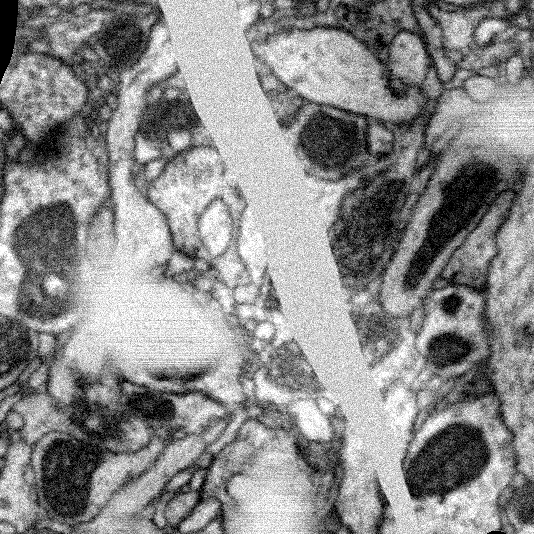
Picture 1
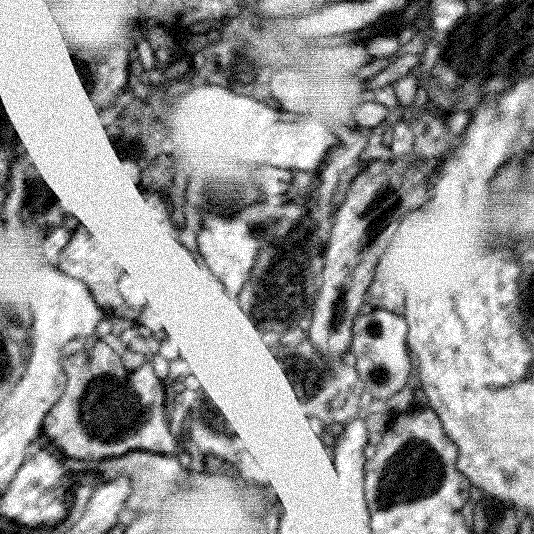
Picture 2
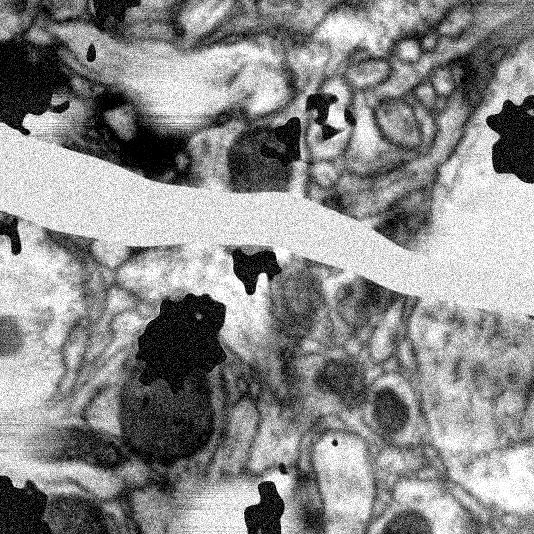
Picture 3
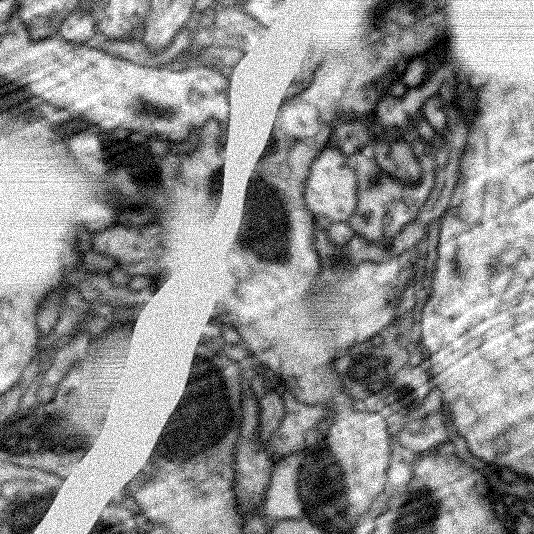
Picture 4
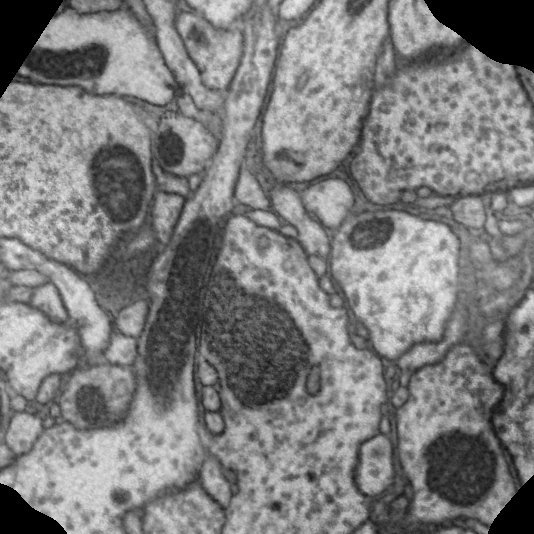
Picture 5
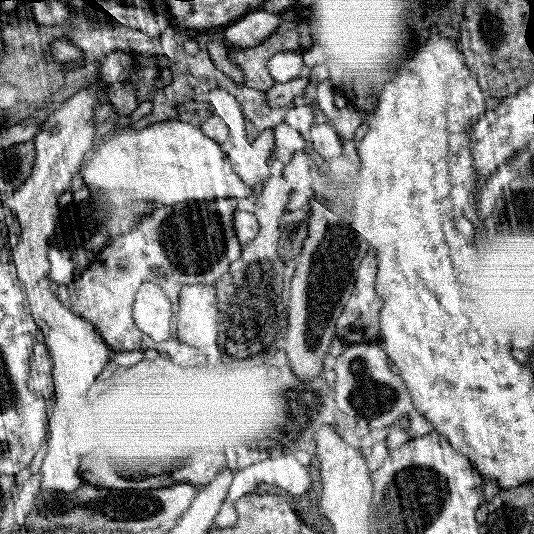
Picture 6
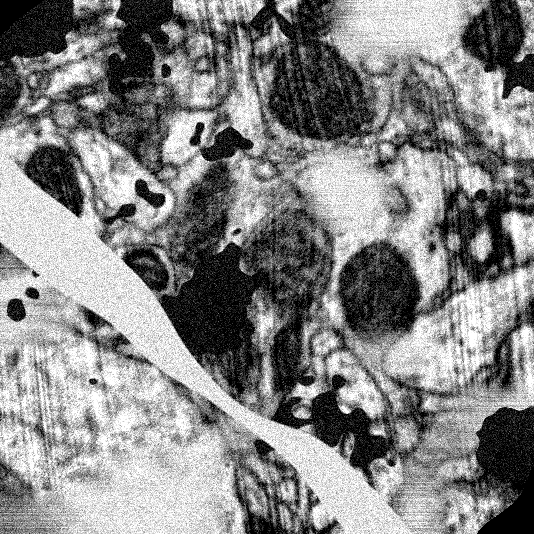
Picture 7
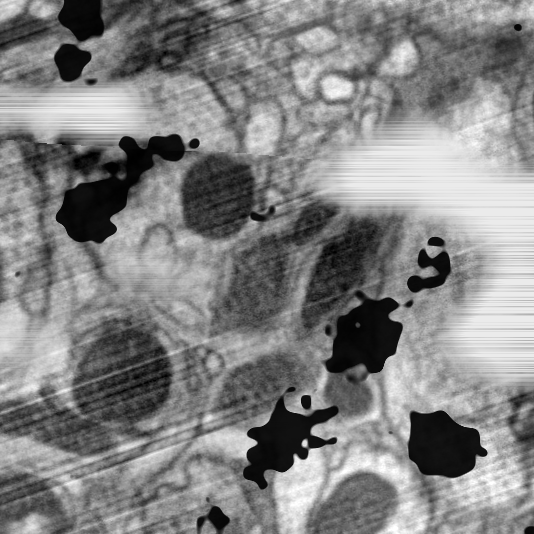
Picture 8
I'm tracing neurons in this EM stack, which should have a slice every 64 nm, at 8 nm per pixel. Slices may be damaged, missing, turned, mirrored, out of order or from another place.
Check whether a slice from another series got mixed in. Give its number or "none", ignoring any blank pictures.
5

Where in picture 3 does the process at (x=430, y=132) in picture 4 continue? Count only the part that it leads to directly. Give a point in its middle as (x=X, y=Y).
(x=425, y=95)

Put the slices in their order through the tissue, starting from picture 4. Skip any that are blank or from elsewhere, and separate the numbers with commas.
4, 3, 7, 8, 6, 1, 2

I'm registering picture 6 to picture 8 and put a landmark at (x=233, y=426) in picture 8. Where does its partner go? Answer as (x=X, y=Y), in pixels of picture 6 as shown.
(x=270, y=454)

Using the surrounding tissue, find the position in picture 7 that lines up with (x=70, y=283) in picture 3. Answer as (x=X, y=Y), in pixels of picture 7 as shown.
(x=484, y=131)

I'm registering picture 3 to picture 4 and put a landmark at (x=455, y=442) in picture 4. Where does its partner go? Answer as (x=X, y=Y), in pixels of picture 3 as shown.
(x=440, y=468)

